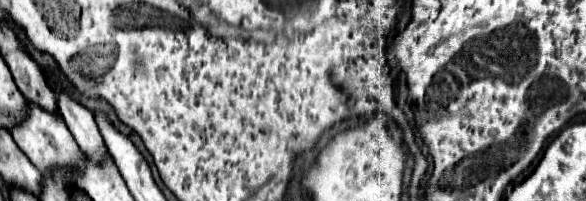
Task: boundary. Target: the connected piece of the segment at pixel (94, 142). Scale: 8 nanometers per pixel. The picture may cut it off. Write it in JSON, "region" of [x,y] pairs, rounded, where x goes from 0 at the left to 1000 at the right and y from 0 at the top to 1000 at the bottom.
{"region":[[[96,458],[96,488],[99,488],[99,537],[106,547],[106,587],[116,647],[126,667],[126,697],[133,706],[137,746],[157,806],[174,806],[181,776],[188,776],[177,687],[167,647],[167,617],[160,607],[160,577],[119,468]]]}

